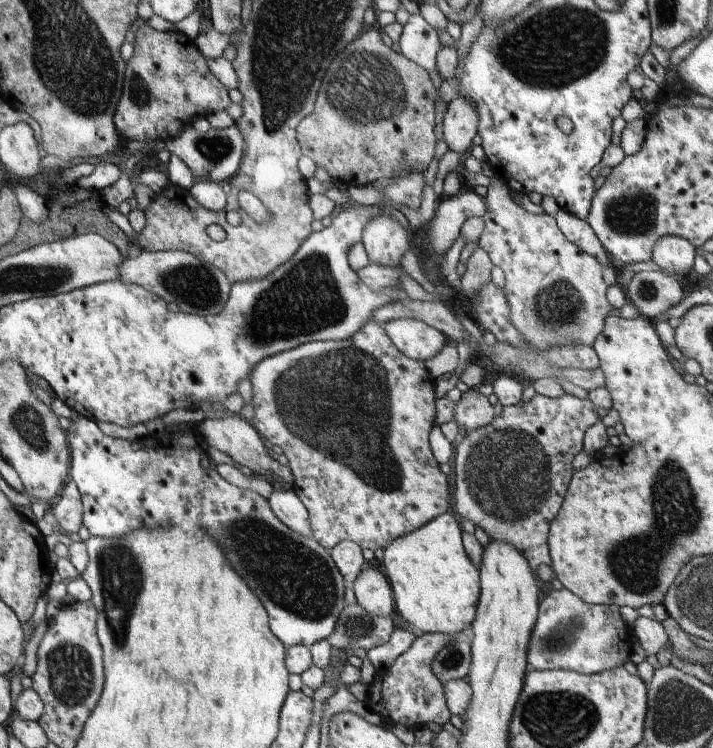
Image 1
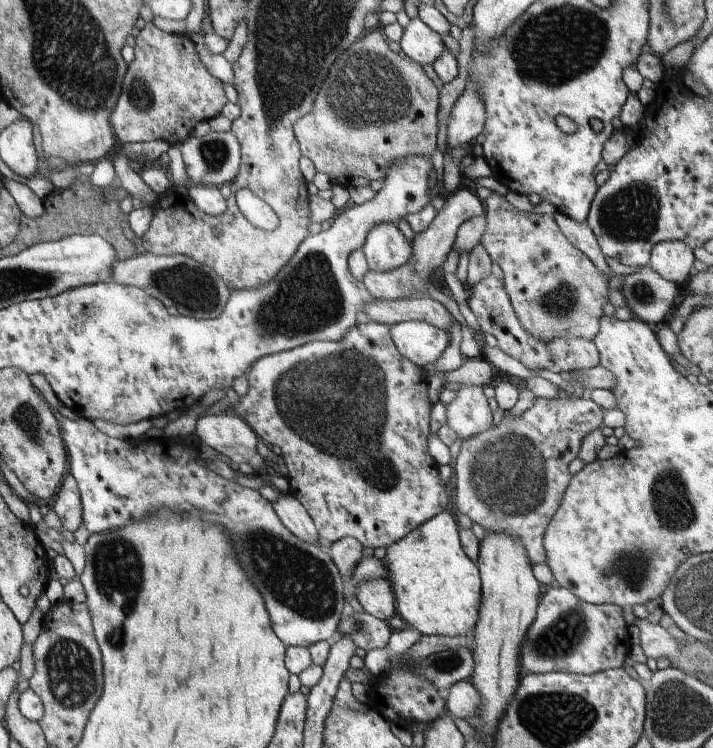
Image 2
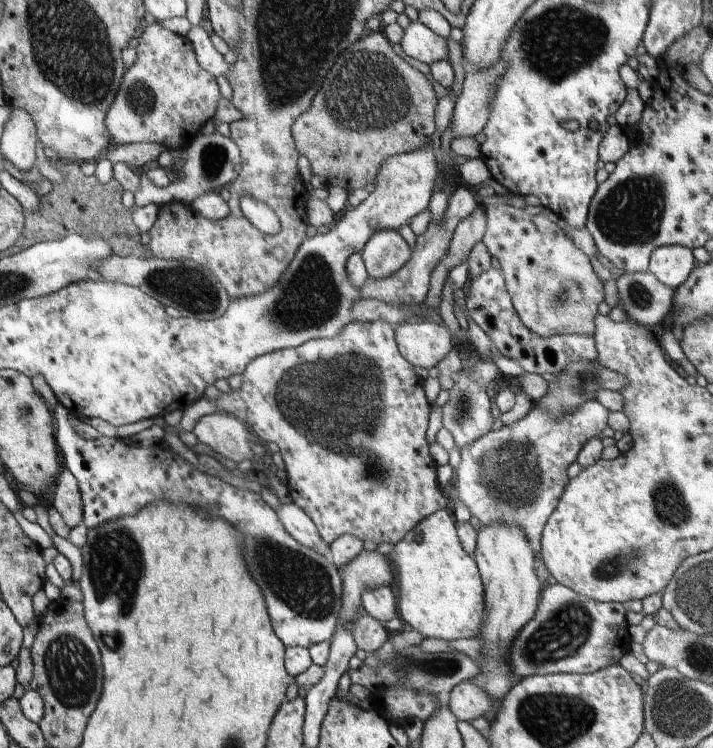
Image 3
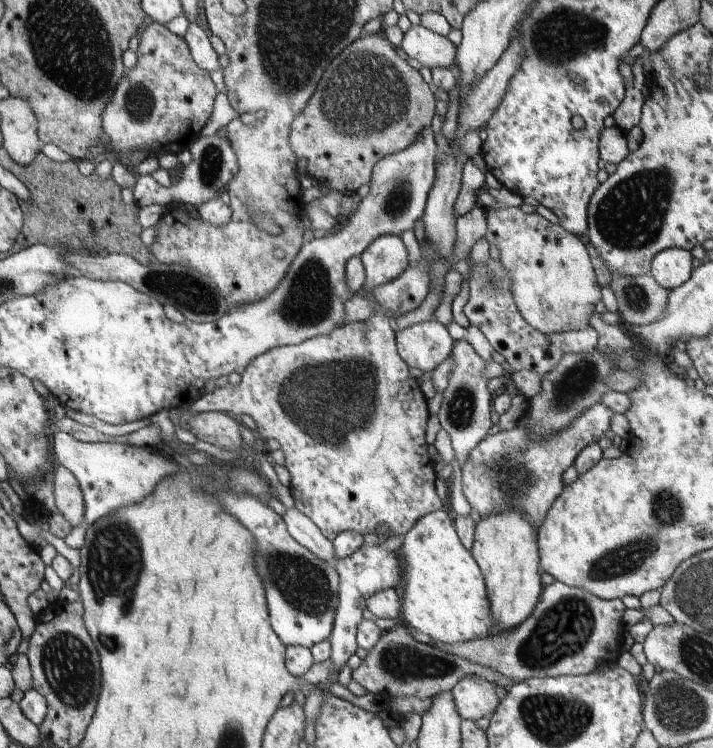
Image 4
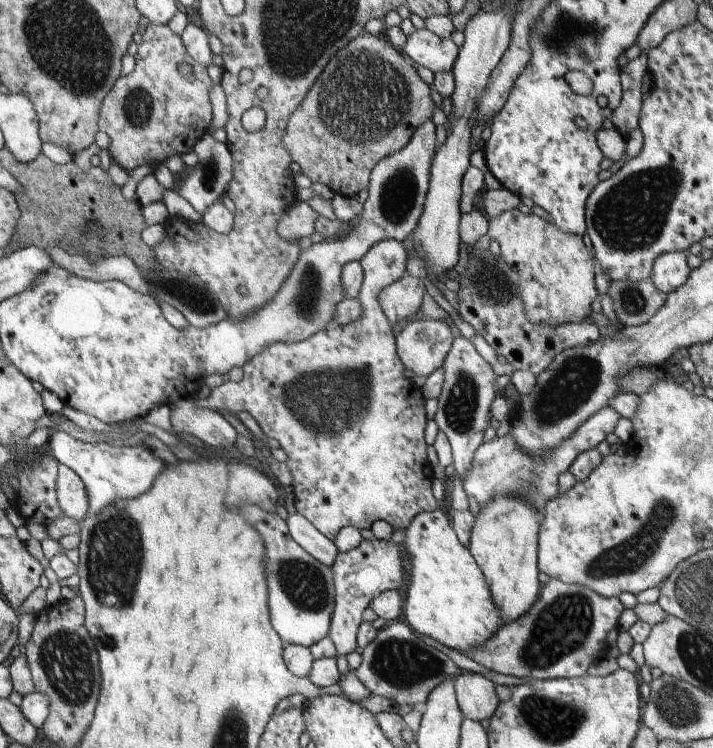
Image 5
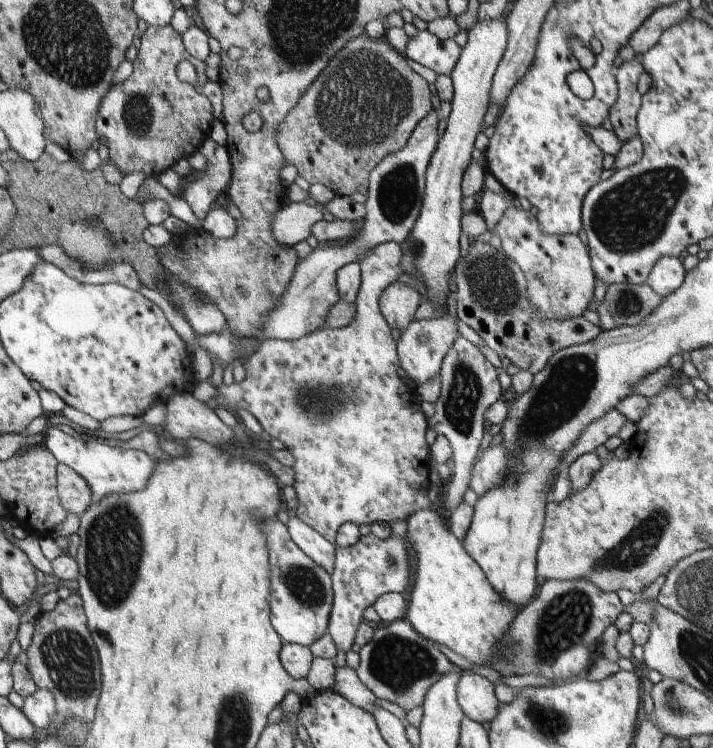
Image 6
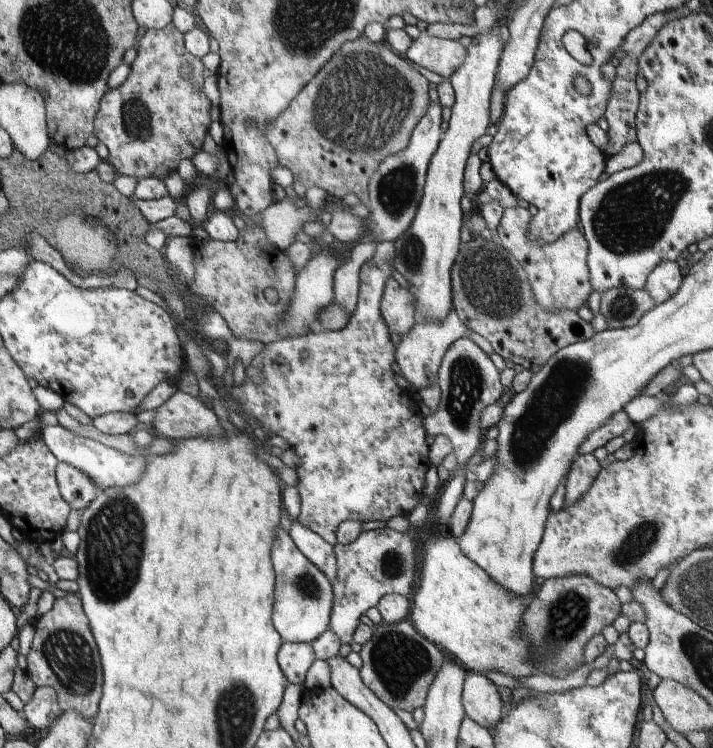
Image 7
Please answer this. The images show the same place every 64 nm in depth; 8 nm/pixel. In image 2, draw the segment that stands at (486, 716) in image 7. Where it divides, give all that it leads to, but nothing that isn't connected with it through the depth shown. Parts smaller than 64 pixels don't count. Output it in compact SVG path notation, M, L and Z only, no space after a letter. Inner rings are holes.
M469 680L467 682L457 682L455 686L451 686L449 694L445 698L447 712L453 718L461 718L461 720L463 718L473 718L479 704L481 704L481 696Z

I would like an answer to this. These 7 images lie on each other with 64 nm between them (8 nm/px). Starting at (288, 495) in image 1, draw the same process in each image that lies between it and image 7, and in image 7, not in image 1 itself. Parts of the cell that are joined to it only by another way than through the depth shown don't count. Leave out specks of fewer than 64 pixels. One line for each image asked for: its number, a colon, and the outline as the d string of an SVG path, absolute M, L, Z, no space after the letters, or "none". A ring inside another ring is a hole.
2: M279 494L279 498L271 504L275 508L277 518L285 524L285 528L295 534L299 540L307 542L307 544L317 544L319 534L317 528L311 520L311 516L307 514L307 510L303 508L303 504L291 496L291 494Z
3: M279 504L279 508L275 510L277 518L283 522L283 528L303 546L313 548L317 552L321 552L323 556L329 556L329 546L321 540L317 526L313 524L313 520L297 506L297 504Z
4: M287 508L283 512L283 522L287 526L287 532L301 544L305 546L307 550L311 550L315 556L319 556L321 560L327 560L327 562L335 562L333 556L333 544L321 534L321 530L305 516L301 514L297 508Z
5: M289 514L285 520L287 528L289 528L289 536L309 554L313 556L317 562L325 564L325 566L333 566L337 560L337 546L327 540L305 516L301 514Z
6: M297 516L289 518L287 524L287 534L293 540L293 544L305 554L309 556L315 564L319 564L323 570L327 570L329 574L333 572L333 564L335 564L335 544L331 544L329 540L325 540L321 534L317 534L309 524L305 524L303 520L299 520Z
7: M297 518L289 522L291 522L289 538L293 540L293 544L309 562L313 562L327 576L329 582L333 582L335 568L337 568L333 548L325 540L321 540L317 534L313 534L309 528L305 528L301 522L297 522Z

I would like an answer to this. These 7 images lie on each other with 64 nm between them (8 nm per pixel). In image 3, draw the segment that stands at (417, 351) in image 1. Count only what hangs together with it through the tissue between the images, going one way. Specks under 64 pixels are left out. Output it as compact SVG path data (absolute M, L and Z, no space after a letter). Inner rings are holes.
M433 322L397 324L391 334L395 336L399 354L421 374L431 366L437 366L453 348L449 328Z

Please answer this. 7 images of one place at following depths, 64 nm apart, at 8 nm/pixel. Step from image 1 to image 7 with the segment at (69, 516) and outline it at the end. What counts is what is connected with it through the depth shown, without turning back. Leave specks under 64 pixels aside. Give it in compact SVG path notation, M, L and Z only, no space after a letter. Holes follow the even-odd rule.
M59 462L55 468L55 476L59 484L59 494L63 496L63 502L71 506L71 510L85 510L87 506L91 506L91 502L95 502L95 486L75 468Z

